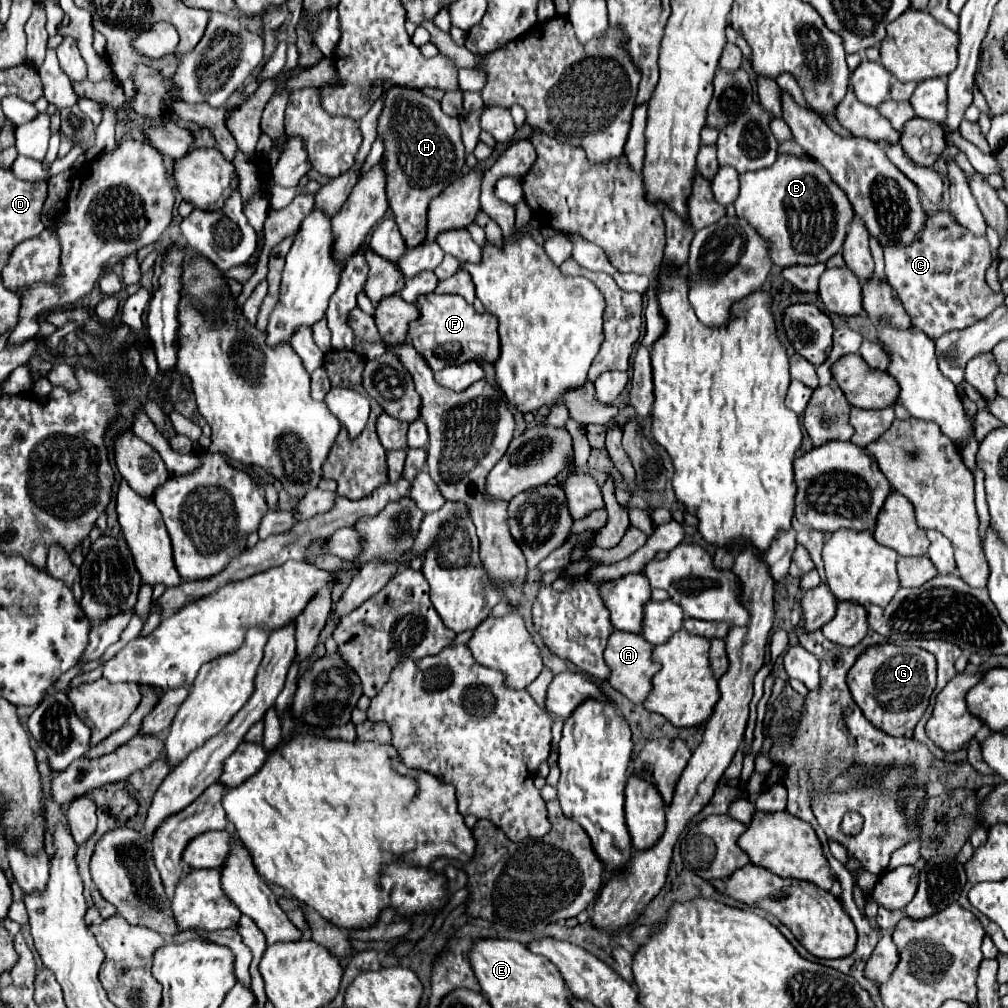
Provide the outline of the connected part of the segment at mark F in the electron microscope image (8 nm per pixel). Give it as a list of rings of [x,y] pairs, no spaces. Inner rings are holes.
[[[430,293],[430,295],[424,295],[424,297],[418,299],[418,309],[420,309],[420,319],[412,321],[408,335],[412,339],[414,349],[426,359],[426,363],[430,365],[432,371],[440,371],[440,369],[444,369],[448,365],[460,365],[460,363],[476,361],[476,359],[480,359],[480,363],[482,361],[494,363],[496,357],[500,355],[500,341],[498,341],[498,333],[496,333],[496,327],[498,327],[496,317],[490,315],[490,313],[478,313],[462,297],[458,297],[458,295],[436,295],[436,293]]]

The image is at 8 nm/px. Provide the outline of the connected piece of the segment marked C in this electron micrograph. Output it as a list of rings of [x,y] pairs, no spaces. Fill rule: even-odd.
[[[940,209],[934,215],[926,217],[926,225],[918,237],[910,245],[888,245],[884,247],[886,259],[886,279],[896,289],[904,311],[910,315],[912,325],[922,329],[930,339],[942,337],[944,331],[966,329],[974,325],[974,321],[982,321],[982,317],[990,315],[996,307],[1004,305],[1004,293],[994,293],[986,283],[986,269],[992,263],[992,253],[986,235],[974,237],[966,227],[958,225],[954,213],[950,209]]]

